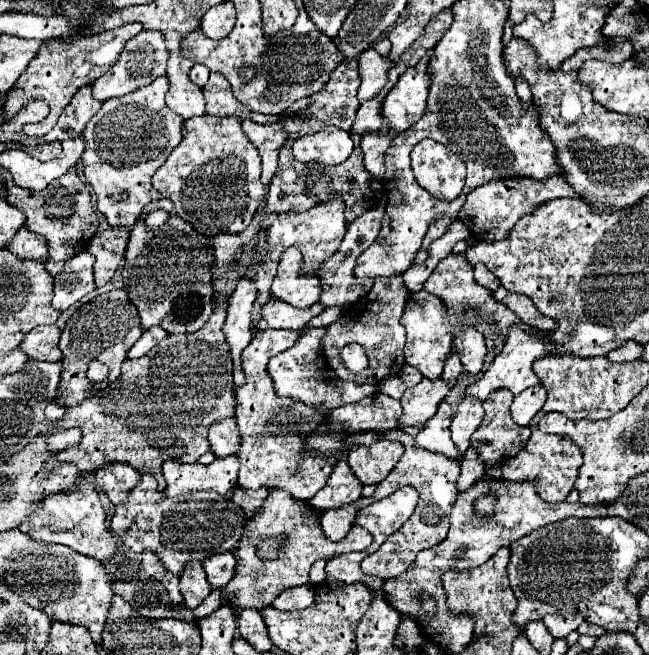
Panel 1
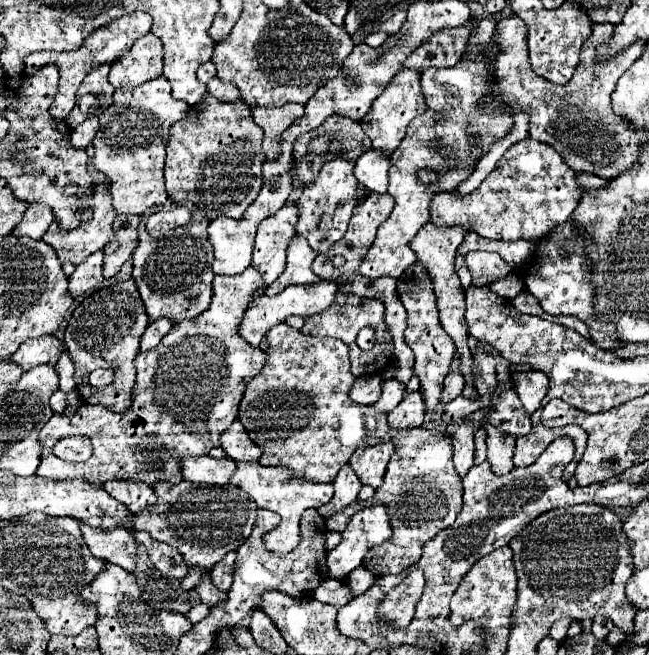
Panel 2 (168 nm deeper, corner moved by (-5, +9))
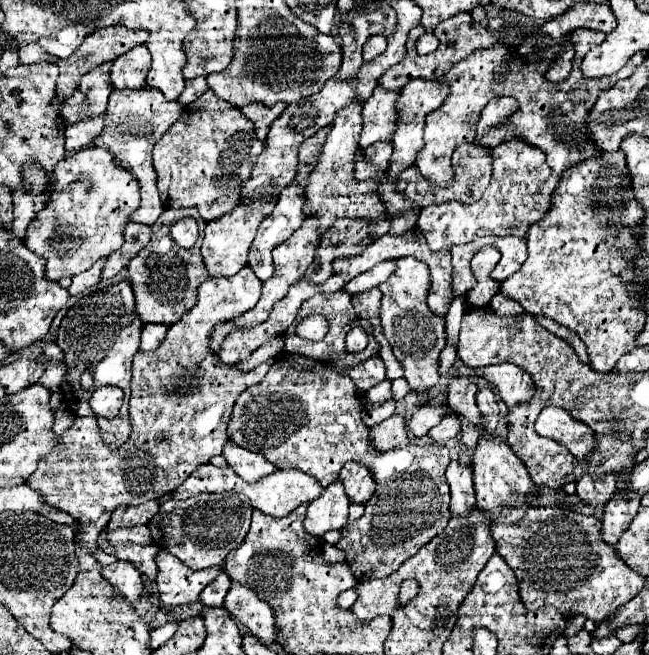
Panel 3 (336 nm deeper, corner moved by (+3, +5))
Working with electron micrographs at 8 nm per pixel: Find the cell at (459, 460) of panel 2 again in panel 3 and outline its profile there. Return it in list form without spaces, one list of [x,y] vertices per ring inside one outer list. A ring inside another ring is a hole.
[[[451,462],[447,468],[447,480],[451,486],[451,516],[465,516],[475,510],[475,490],[473,490],[473,472],[469,466]]]

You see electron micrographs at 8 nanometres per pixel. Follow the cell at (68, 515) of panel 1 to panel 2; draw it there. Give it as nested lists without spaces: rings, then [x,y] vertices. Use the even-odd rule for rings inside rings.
[[[79,522],[79,528],[83,532],[83,540],[87,542],[95,558],[103,558],[129,572],[135,568],[135,538],[127,528],[115,526],[109,532],[101,532],[97,528],[87,526],[85,522]]]

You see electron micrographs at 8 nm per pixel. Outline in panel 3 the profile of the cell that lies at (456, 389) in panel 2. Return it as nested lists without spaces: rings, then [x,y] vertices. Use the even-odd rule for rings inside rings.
[[[439,394],[427,406],[421,406],[417,412],[413,412],[407,422],[409,432],[417,438],[425,436],[433,426],[437,426],[437,422],[441,422],[441,418],[445,414],[445,402],[447,402],[447,396]]]

